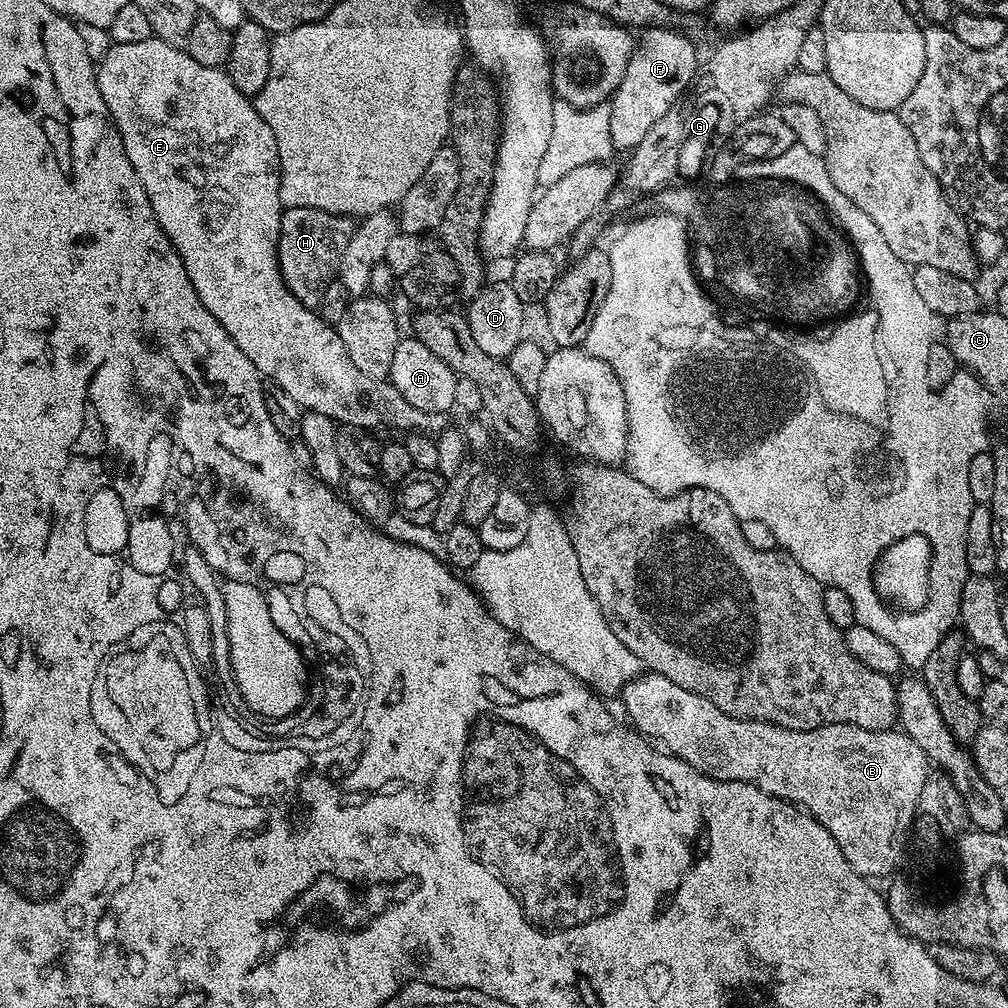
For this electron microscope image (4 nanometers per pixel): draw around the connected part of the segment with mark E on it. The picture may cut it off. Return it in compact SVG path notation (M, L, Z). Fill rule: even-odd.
M153 38L146 42L113 43L105 56L96 64L96 81L98 90L102 90L102 102L106 102L106 110L112 117L112 123L120 131L126 158L130 158L134 170L146 190L146 198L150 198L150 206L154 210L156 221L160 223L162 230L178 250L178 254L186 266L186 274L190 274L190 282L194 282L194 290L198 294L202 306L206 306L206 310L210 310L210 314L214 314L214 318L218 318L218 322L224 327L226 334L230 334L230 338L234 338L238 350L242 350L242 354L246 354L246 358L250 358L250 362L265 381L273 380L271 383L294 398L302 409L326 414L340 426L349 424L352 428L364 428L360 430L376 430L372 428L380 427L405 428L405 433L408 434L439 434L449 427L450 420L447 415L418 410L418 406L410 406L410 402L406 402L406 398L402 398L402 394L398 394L398 390L387 379L375 380L364 376L362 370L358 370L358 366L354 366L354 358L350 358L339 331L333 325L325 322L319 311L313 310L309 305L301 302L285 286L280 273L280 260L276 257L282 226L278 142L274 138L274 130L270 130L270 126L266 126L266 122L258 114L255 103L237 90L224 68L202 66L202 62L194 62L194 58L190 58L190 54L183 47Z

